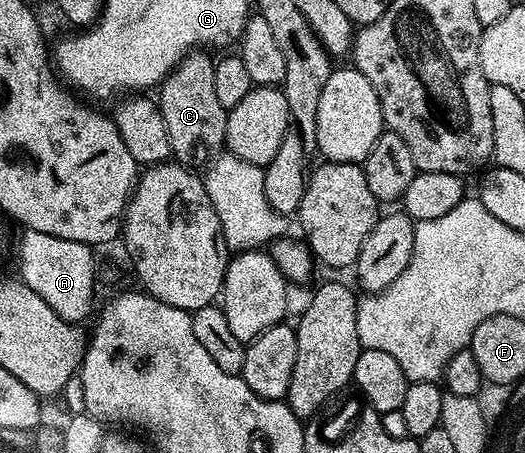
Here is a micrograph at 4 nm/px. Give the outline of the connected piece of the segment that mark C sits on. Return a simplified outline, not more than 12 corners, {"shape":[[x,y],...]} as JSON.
{"shape":[[187,54],[158,87],[172,158],[207,167],[225,149],[216,63]]}

